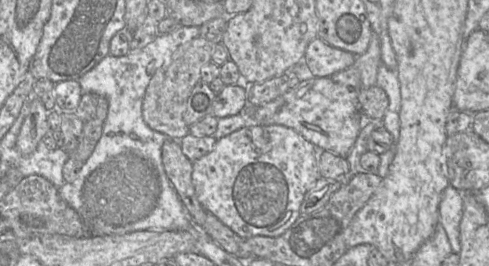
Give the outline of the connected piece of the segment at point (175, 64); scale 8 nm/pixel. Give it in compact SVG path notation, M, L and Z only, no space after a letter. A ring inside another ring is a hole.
M198 36L180 45L156 70L146 88L142 104L143 119L152 130L174 140L180 140L189 133L189 126L185 123L183 114L193 88L201 79L202 68L211 62L215 47L216 44Z

